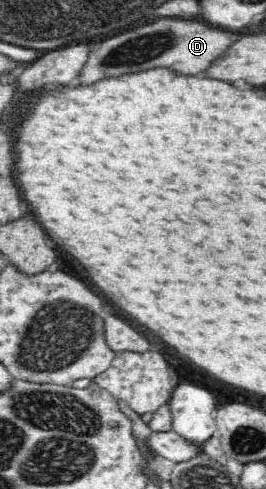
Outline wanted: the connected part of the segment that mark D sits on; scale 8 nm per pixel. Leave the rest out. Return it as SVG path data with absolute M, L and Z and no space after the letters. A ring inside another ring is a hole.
M159 18L147 26L139 26L135 30L127 30L119 36L93 44L88 62L76 82L91 84L104 76L117 76L159 66L173 68L181 74L196 75L198 72L209 71L234 42L235 34L229 29L221 29L199 20Z

